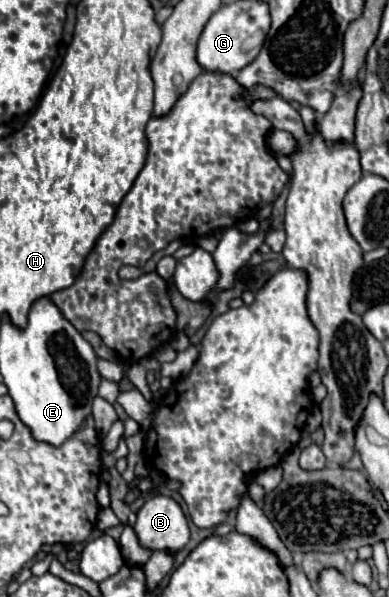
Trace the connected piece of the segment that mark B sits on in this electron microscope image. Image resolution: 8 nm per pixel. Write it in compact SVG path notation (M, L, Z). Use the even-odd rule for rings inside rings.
M164 495L148 499L138 509L134 531L144 549L168 551L168 555L176 555L190 541L188 519L180 505Z

